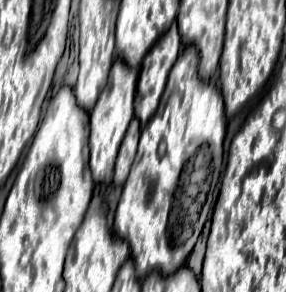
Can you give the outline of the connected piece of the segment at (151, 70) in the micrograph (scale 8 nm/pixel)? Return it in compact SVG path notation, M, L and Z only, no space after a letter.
M173 23L171 29L163 33L163 37L145 55L139 71L139 85L135 95L135 117L141 121L141 127L145 127L147 121L157 111L169 71L175 65L179 51L181 51L181 37L179 37L177 25Z

